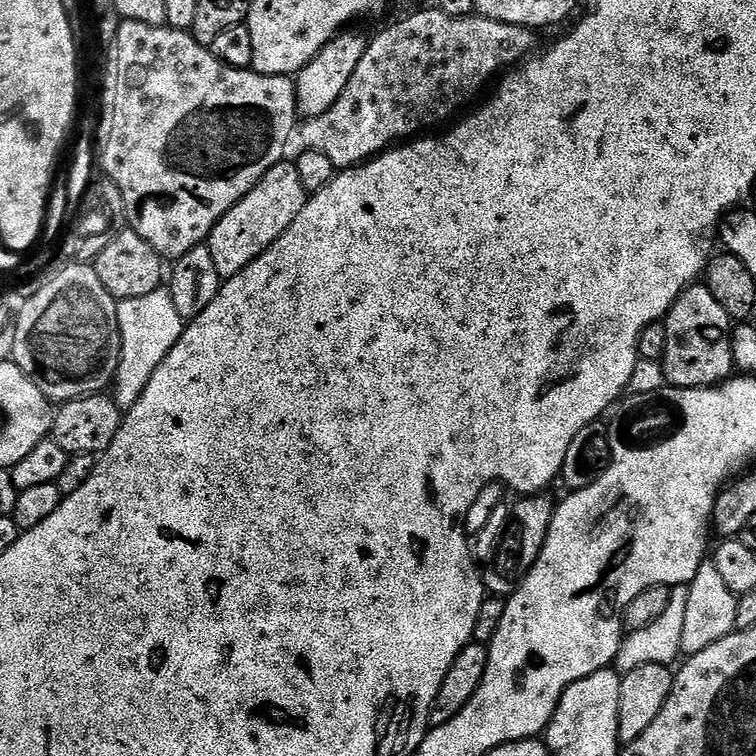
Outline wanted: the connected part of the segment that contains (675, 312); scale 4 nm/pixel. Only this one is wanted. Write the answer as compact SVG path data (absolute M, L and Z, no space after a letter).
M707 286L685 290L663 321L666 344L662 357L665 381L674 388L711 388L719 386L733 375L732 331L734 321L718 306L718 298Z

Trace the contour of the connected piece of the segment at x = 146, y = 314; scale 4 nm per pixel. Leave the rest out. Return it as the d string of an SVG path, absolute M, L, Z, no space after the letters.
M164 286L152 294L119 301L116 313L120 327L120 365L114 381L114 399L119 408L127 410L136 405L138 398L142 398L150 378L154 378L154 370L158 370L166 354L174 350L185 330L186 321L178 314L174 298Z

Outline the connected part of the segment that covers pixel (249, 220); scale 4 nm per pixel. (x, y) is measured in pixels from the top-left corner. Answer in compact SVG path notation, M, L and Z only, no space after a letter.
M281 162L275 164L236 205L214 226L206 241L210 254L214 257L214 267L222 278L236 276L250 262L254 262L267 250L272 248L284 231L302 214L310 194L298 178L295 163Z

